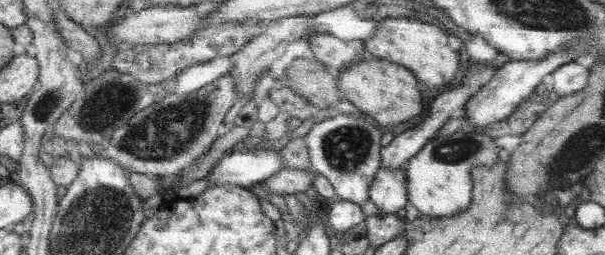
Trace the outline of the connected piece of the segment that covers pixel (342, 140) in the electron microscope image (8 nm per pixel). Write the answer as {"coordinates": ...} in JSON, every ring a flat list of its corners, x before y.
{"coordinates":[[338,115,318,123,306,137,312,157,310,173,324,175,332,183,338,203,352,201,354,205,362,207,366,201,370,201,370,187,374,179,378,179,384,165,384,147,380,145,382,135,384,129,380,129,380,125,366,115]]}

